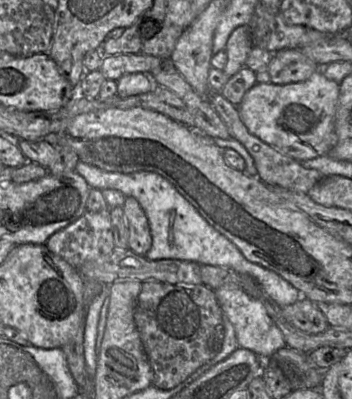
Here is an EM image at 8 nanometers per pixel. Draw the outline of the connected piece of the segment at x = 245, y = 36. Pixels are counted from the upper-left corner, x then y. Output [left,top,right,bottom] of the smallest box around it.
[222,25,253,78]

